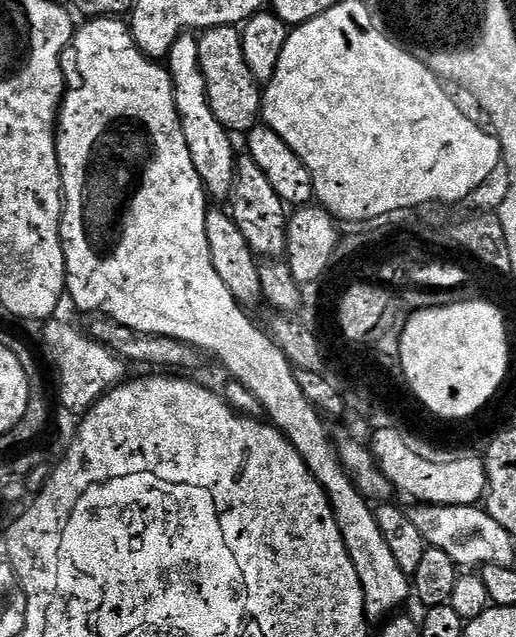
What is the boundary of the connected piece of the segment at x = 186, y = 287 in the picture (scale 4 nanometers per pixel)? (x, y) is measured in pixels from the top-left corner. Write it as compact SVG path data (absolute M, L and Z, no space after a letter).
M102 16L99 18L89 18L86 21L86 26L78 25L76 27L75 33L73 35L73 41L71 43L71 51L73 50L73 62L77 65L77 83L70 85L68 89L65 91L65 97L61 99L61 108L57 115L57 159L59 160L59 168L61 169L61 193L63 195L63 209L61 211L61 243L63 244L63 252L65 253L65 288L67 291L68 301L73 301L75 305L78 306L81 310L90 310L91 315L104 316L106 319L109 319L111 322L117 322L121 326L125 326L128 329L131 329L137 335L153 335L155 337L171 337L175 341L185 342L189 346L196 347L197 350L201 352L208 352L210 350L211 353L214 354L215 357L218 358L219 361L222 362L223 365L229 369L229 374L233 378L238 378L239 381L242 382L243 385L246 386L247 389L250 390L251 393L257 397L257 402L262 406L263 409L266 410L269 415L267 415L268 421L272 423L272 425L276 426L278 430L281 431L282 434L285 435L285 438L290 442L295 448L295 452L299 452L299 456L303 460L303 464L307 464L307 468L310 472L315 476L315 480L318 482L321 487L325 490L326 497L329 498L329 506L333 510L333 516L335 518L335 524L339 526L339 532L343 536L343 544L347 548L347 552L351 556L351 560L355 564L355 572L359 572L359 580L361 581L361 587L363 588L363 596L365 597L365 616L370 620L376 620L376 618L381 618L384 614L386 616L392 615L394 612L392 610L397 610L401 606L401 602L405 602L408 598L411 598L411 578L410 575L404 574L402 570L399 568L399 564L395 564L395 556L391 556L391 548L387 548L387 540L383 540L383 532L379 532L379 524L377 523L377 515L375 513L374 507L370 505L367 501L364 494L361 493L360 490L357 489L357 486L353 483L353 479L350 478L349 473L346 472L345 467L342 466L341 460L339 457L338 447L335 445L333 447L333 442L329 439L329 430L325 427L324 422L321 420L322 415L319 413L317 407L313 405L313 403L309 402L308 397L304 394L303 390L301 390L299 384L296 382L296 376L294 374L295 367L292 363L289 362L288 358L285 356L283 351L281 351L280 347L277 346L276 342L272 337L264 329L260 330L259 327L256 326L255 323L252 322L251 319L248 318L246 307L240 306L240 304L235 300L235 296L231 296L231 292L227 292L227 284L223 284L223 280L219 280L219 272L215 272L215 264L211 260L211 252L209 251L209 245L207 244L207 232L205 228L205 216L207 213L207 205L205 206L205 200L207 201L207 193L205 191L205 186L201 182L201 178L199 174L195 170L195 166L191 160L191 153L188 151L187 141L183 138L183 128L180 127L180 116L177 115L175 108L175 96L172 95L172 76L169 75L169 71L166 69L164 65L160 61L148 58L145 53L143 53L140 48L137 46L137 41L133 38L133 31L130 29L128 25L125 26L121 23L122 19L117 16Z

